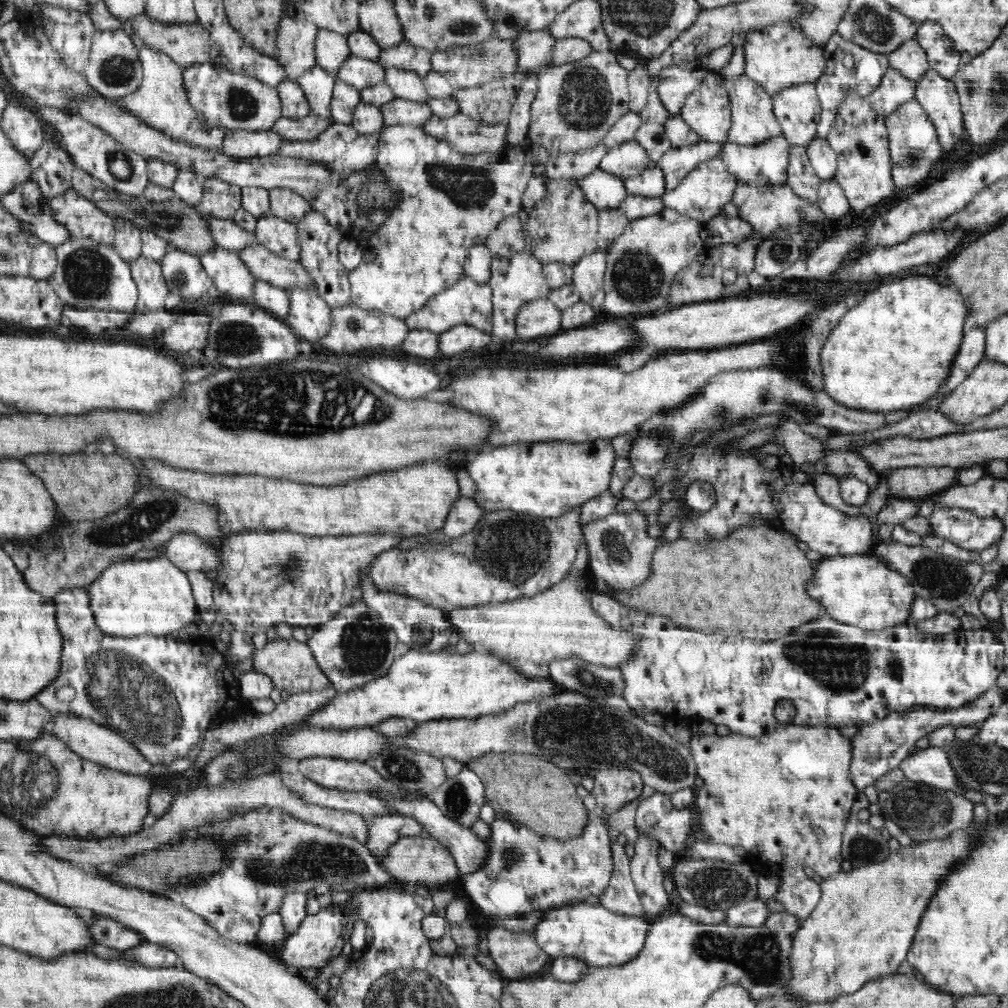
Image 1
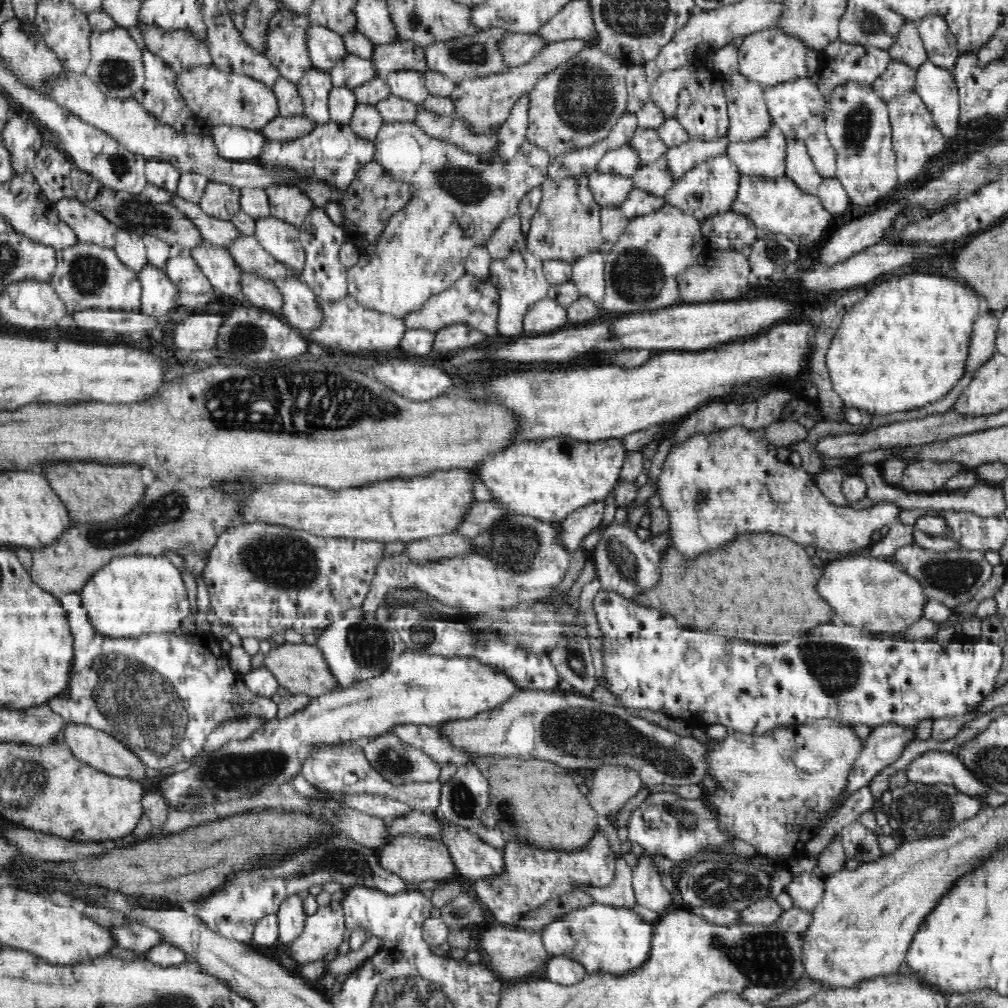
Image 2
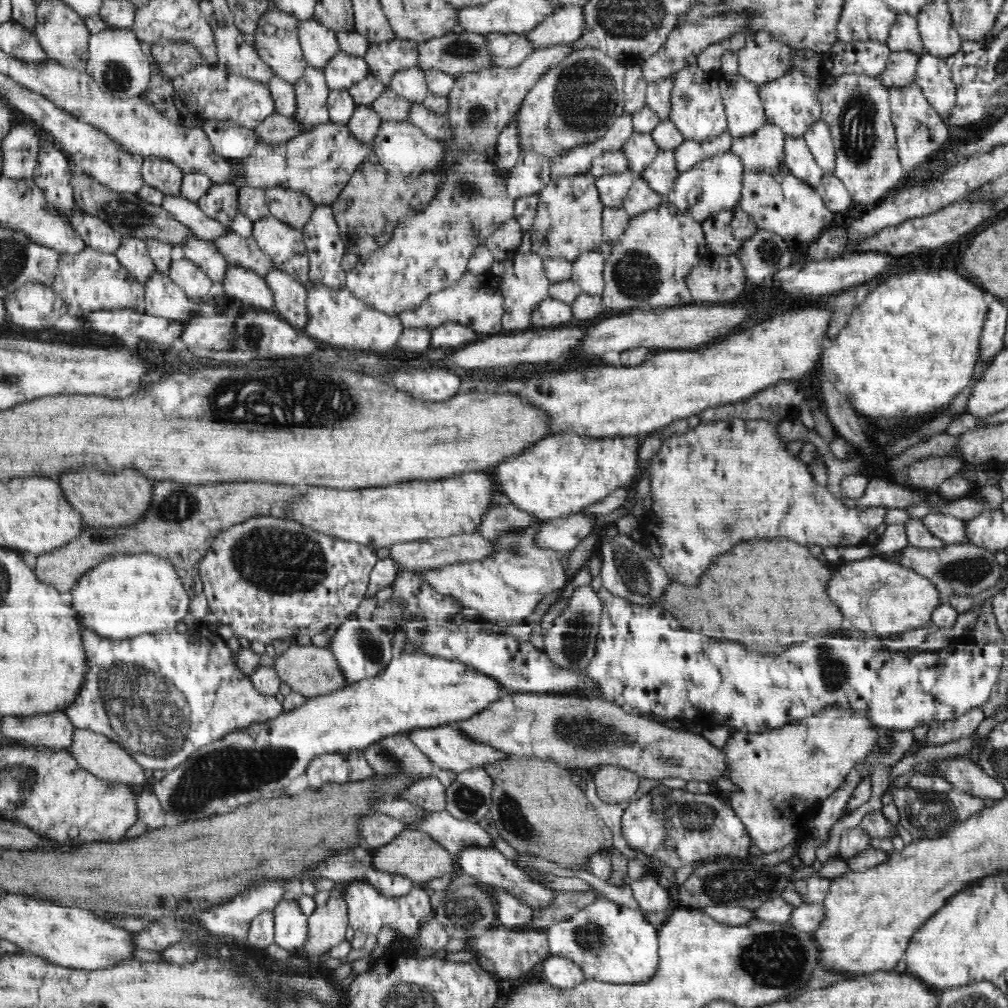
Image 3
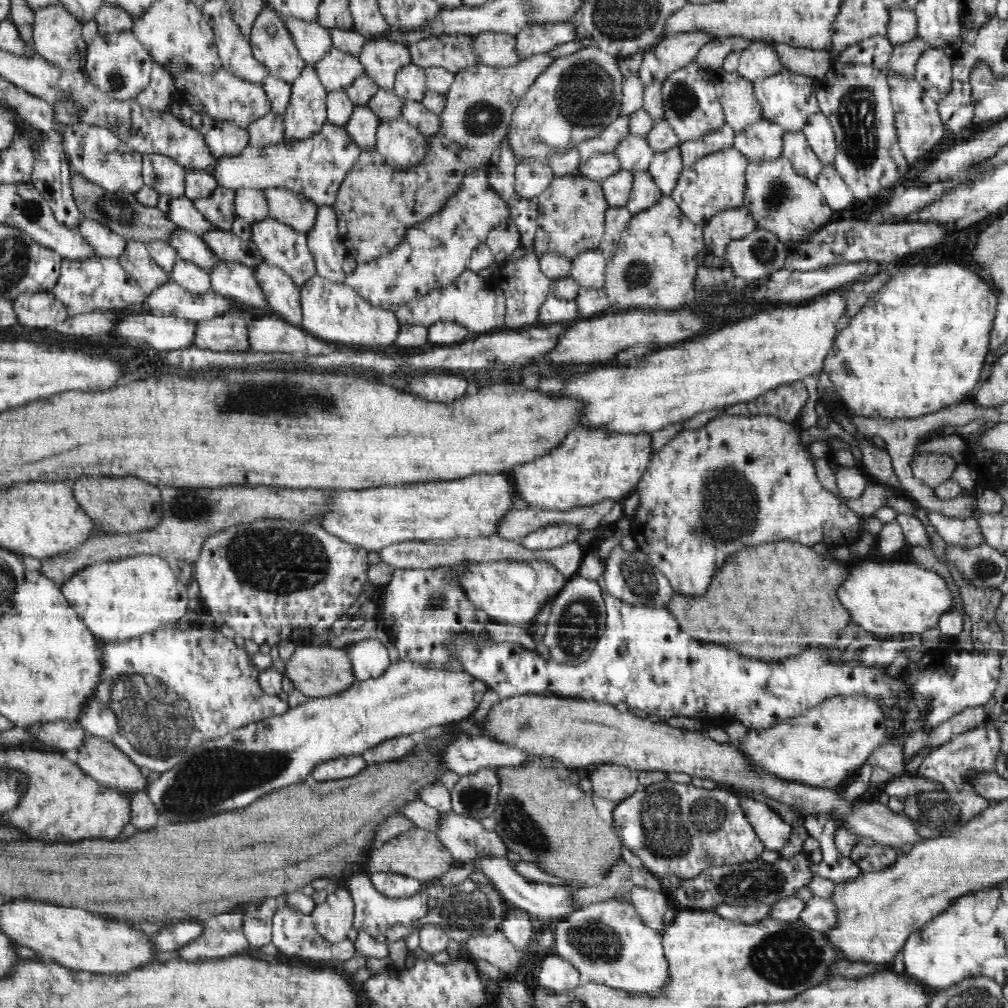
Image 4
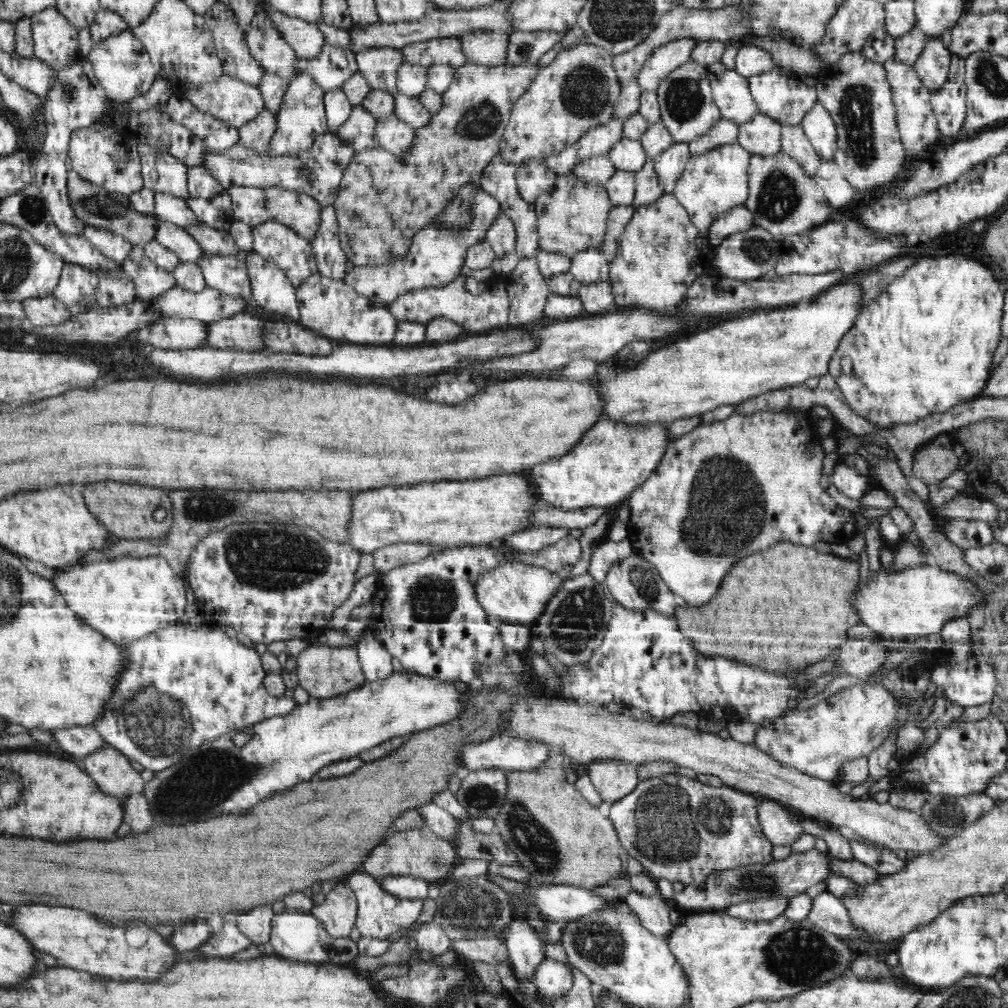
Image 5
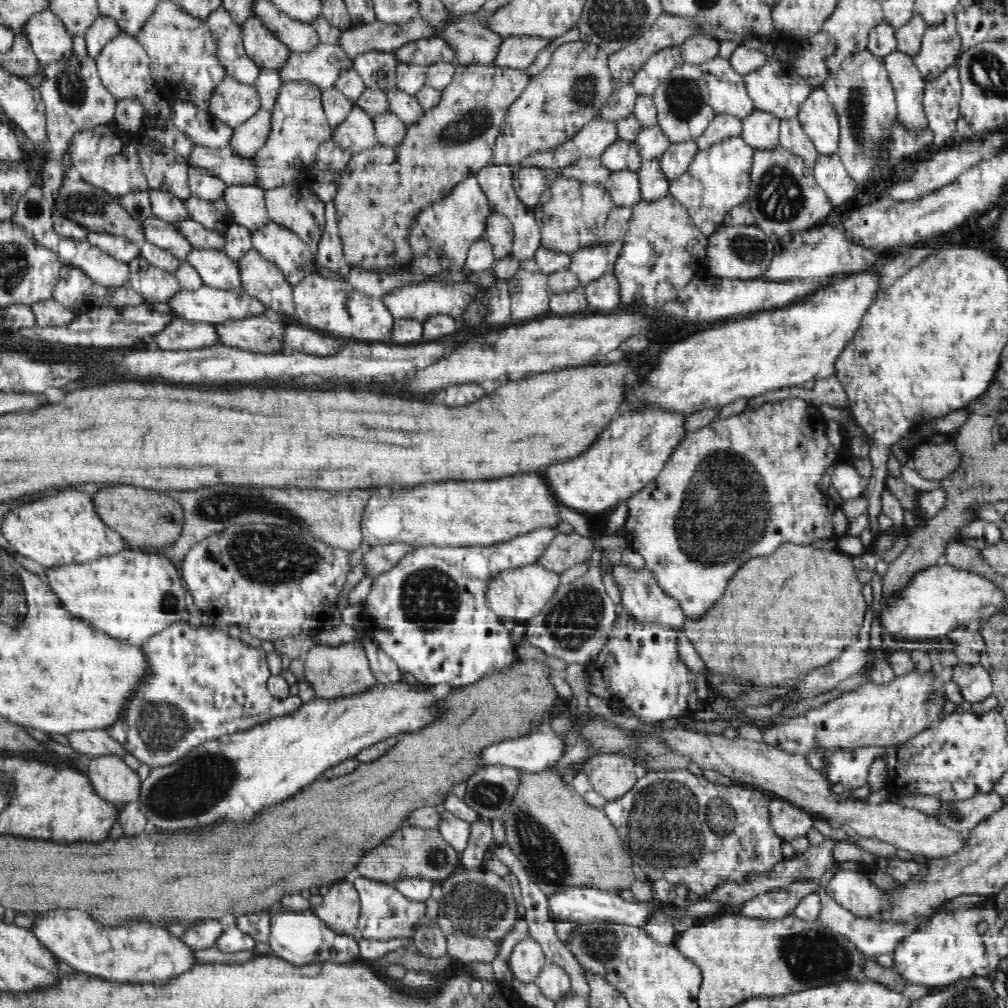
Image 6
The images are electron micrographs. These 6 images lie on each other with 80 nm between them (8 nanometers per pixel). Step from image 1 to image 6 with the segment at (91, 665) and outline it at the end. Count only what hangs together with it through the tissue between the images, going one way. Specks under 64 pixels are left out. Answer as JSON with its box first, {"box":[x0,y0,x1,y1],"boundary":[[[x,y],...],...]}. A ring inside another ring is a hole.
{"box":[106,621,304,769],"boundary":[[[178,621],[153,638],[146,639],[141,644],[141,651],[151,674],[139,686],[135,697],[127,702],[122,718],[106,731],[123,746],[125,752],[151,769],[172,764],[205,742],[238,731],[248,731],[270,719],[292,715],[304,703],[298,695],[285,699],[272,696],[267,689],[267,680],[272,675],[267,652],[261,646],[250,647],[224,632],[213,632],[207,628],[194,630],[190,624]]]}

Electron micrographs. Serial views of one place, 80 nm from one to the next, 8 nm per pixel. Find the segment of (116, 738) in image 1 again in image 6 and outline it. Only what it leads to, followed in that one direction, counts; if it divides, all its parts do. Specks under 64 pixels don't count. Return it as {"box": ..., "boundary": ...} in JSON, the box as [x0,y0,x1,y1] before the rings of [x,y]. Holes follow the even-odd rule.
{"box":[87,754,141,809],"boundary":[[[112,754],[91,757],[87,776],[98,797],[107,803],[114,804],[119,809],[139,799],[139,792],[141,791],[140,778],[137,772],[126,765],[123,757]]]}

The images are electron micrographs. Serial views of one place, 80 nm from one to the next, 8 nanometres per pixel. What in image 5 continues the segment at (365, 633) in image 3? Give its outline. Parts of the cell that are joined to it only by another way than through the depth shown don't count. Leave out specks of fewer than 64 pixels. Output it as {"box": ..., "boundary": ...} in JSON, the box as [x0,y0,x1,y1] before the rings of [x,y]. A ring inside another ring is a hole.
{"box":[357,633,394,681],"boundary":[[[369,633],[358,643],[357,653],[366,681],[384,680],[394,672],[392,655],[374,635]]]}

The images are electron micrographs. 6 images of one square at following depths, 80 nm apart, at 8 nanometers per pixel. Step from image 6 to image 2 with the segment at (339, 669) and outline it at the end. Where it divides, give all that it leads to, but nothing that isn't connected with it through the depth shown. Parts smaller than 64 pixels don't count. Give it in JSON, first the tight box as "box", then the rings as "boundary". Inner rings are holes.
{"box":[264,643,338,697],"boundary":[[[282,643],[279,647],[271,648],[264,655],[264,668],[268,668],[276,677],[282,688],[287,688],[292,694],[302,693],[309,697],[317,697],[338,689],[336,676],[325,660],[324,652],[316,645],[303,643]]]}

